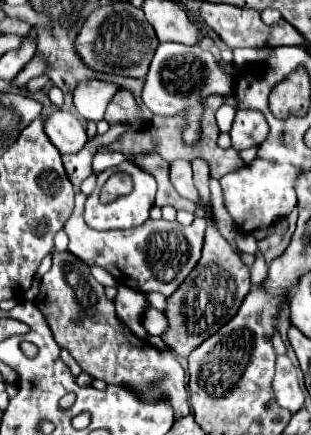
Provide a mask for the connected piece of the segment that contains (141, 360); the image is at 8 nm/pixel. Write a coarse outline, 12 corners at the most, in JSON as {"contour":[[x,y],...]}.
{"contour":[[54,251],[34,303],[88,375],[190,413],[170,349],[118,319],[90,267]]}

